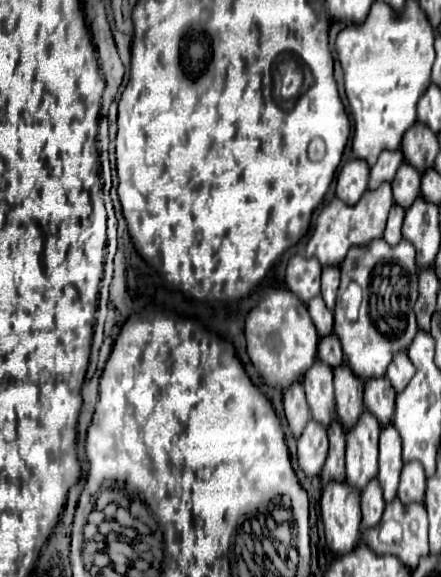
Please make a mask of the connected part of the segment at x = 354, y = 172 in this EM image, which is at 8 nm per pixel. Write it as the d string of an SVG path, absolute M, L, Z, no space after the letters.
M350 159L336 177L336 195L344 203L354 205L368 189L368 171L370 167L366 161Z

